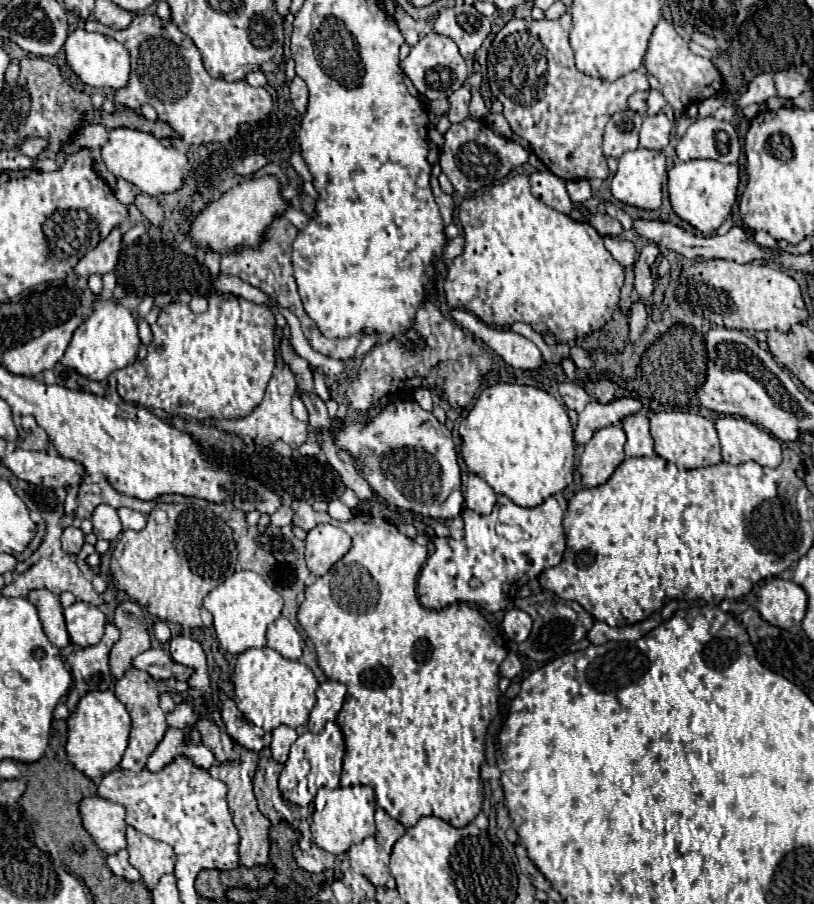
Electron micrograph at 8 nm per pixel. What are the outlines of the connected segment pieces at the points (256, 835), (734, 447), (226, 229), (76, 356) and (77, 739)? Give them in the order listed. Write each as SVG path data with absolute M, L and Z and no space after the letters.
M198 720L196 728L202 736L202 744L208 746L216 758L216 762L210 766L210 776L214 776L216 780L222 780L228 786L228 808L232 812L234 818L234 826L240 832L240 864L246 868L258 866L258 864L268 864L268 852L270 852L270 820L258 810L256 806L256 798L252 792L252 778L256 772L256 764L258 764L258 754L250 752L234 741L216 724L212 724L210 720Z
M722 416L716 420L716 432L722 446L722 460L728 464L754 460L762 466L776 468L782 460L780 440L746 418Z
M272 176L244 180L238 186L230 188L222 198L208 204L204 212L192 224L192 242L200 250L218 250L220 254L232 252L232 248L256 246L264 238L264 228L274 220L276 214L282 214L288 204L280 196L280 182Z
M94 300L90 316L74 330L74 336L66 348L62 364L74 368L90 380L106 380L112 372L132 364L140 346L138 322L128 308L114 300Z
M88 692L78 702L78 710L68 718L68 742L66 754L76 770L86 774L88 778L100 778L118 768L130 740L130 716L124 704L116 700L116 696L106 692Z

